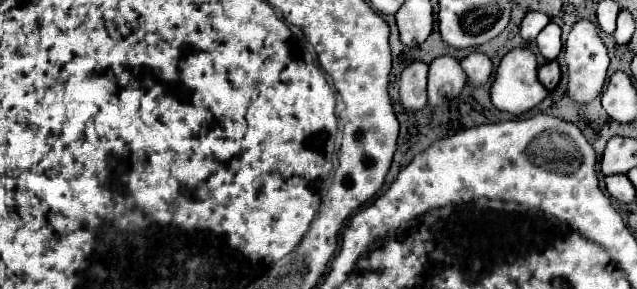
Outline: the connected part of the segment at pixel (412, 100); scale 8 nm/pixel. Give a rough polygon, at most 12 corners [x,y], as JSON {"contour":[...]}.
{"contour":[[427,64],[401,74],[399,100],[409,112],[427,104]]}

